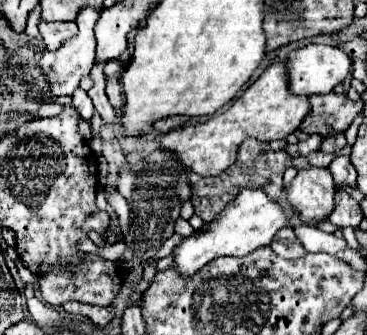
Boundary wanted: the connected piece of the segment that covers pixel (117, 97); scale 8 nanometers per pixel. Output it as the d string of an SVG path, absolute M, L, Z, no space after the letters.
M106 78L106 94L108 94L108 100L110 100L112 108L120 112L124 108L124 102L126 100L124 100L122 88L120 88L120 84L118 84L116 78Z

